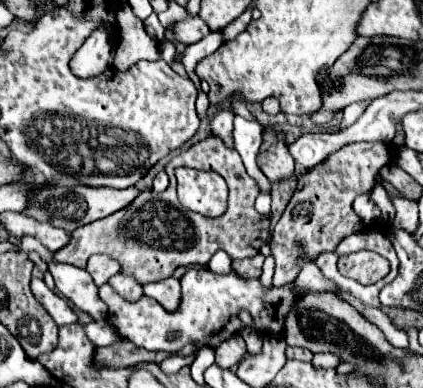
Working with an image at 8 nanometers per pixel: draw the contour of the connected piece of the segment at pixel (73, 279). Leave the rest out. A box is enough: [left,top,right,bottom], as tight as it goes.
[16,236,108,320]

